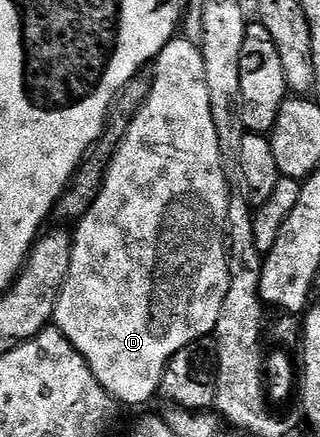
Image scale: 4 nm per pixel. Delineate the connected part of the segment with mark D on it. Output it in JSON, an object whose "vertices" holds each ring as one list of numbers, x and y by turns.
{"vertices":[[173,38,172,41,160,51,159,56,154,61,154,69,151,73,152,89,146,98,146,102,142,106,142,110,138,110,138,114,134,118,134,122,130,122,130,130,126,130,126,138,122,138,122,142,118,146,118,150,112,155,112,161,108,167,108,174,104,179,102,190,98,194,98,198,94,198,94,206,90,206,90,210,86,210,86,214,81,218,74,228,72,238,72,258,70,260,70,274,66,278,66,282,60,291,58,298,58,306,54,317,55,327,59,328,61,334,76,347,78,354,82,354,82,358,86,358,86,362,90,366,90,370,94,374,94,378,98,378,100,385,113,396,121,405,124,404,144,404,156,391,161,391,164,383,164,371,168,363,174,358,174,354,178,354,178,350,183,348,192,348,195,340,200,340,203,336,211,337,216,331,216,323,218,322,218,314,222,314,222,306,226,302,226,290,228,289,228,261,230,259,230,244,226,239,226,229,228,226,228,198,230,195,230,185,228,183,228,175,224,173,224,163,222,162,222,154,218,146,218,134,214,130,214,114,210,114,210,90,206,86,206,66,204,59,200,53,199,47,193,41,187,38]]}

